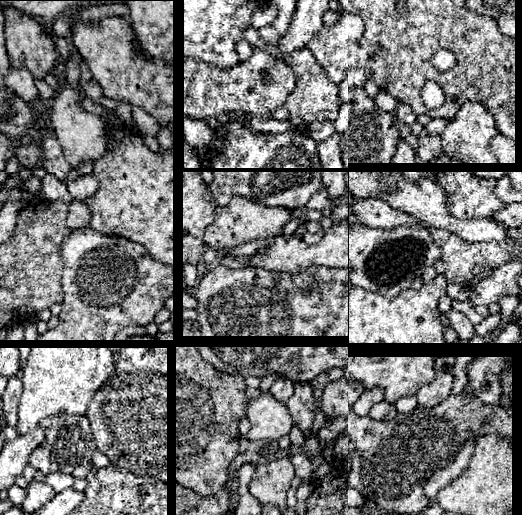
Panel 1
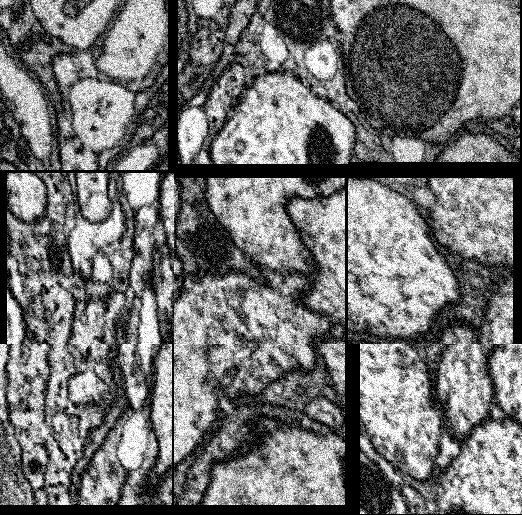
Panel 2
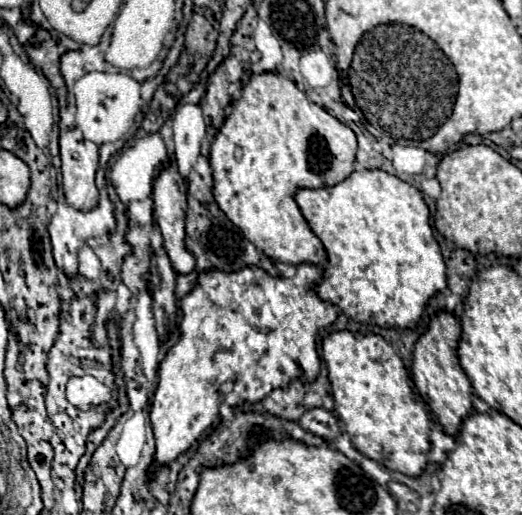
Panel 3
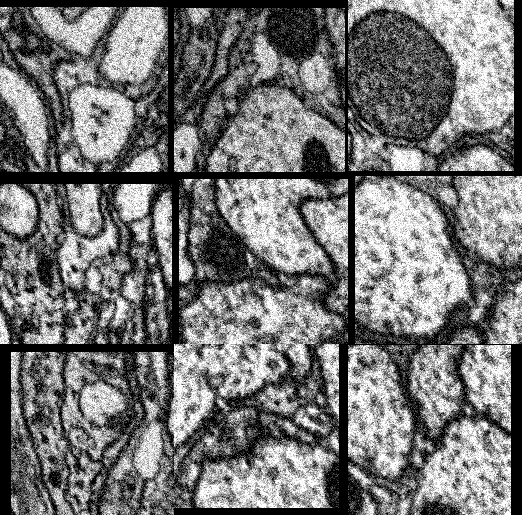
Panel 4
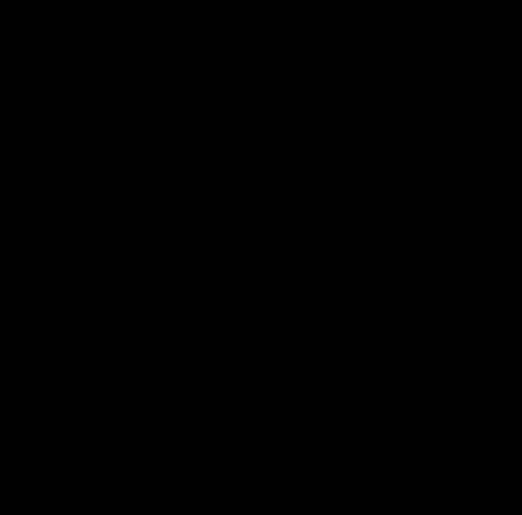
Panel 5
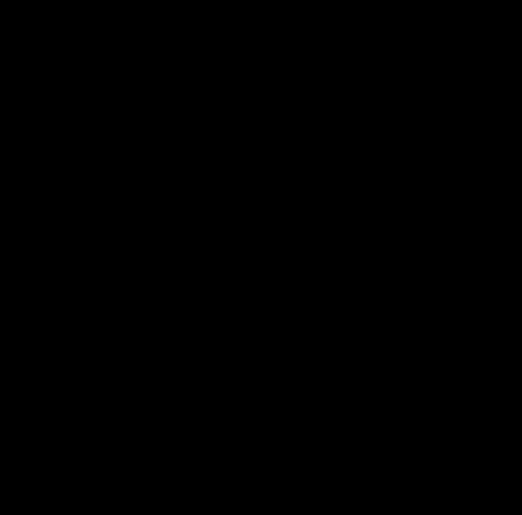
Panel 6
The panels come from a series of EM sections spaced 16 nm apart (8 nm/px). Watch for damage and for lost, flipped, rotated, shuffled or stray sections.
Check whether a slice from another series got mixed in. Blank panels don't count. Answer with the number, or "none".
1

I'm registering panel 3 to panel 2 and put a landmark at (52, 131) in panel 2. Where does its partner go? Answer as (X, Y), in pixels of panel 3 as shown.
(55, 122)

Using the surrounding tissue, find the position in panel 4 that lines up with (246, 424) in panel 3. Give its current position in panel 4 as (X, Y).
(241, 416)

